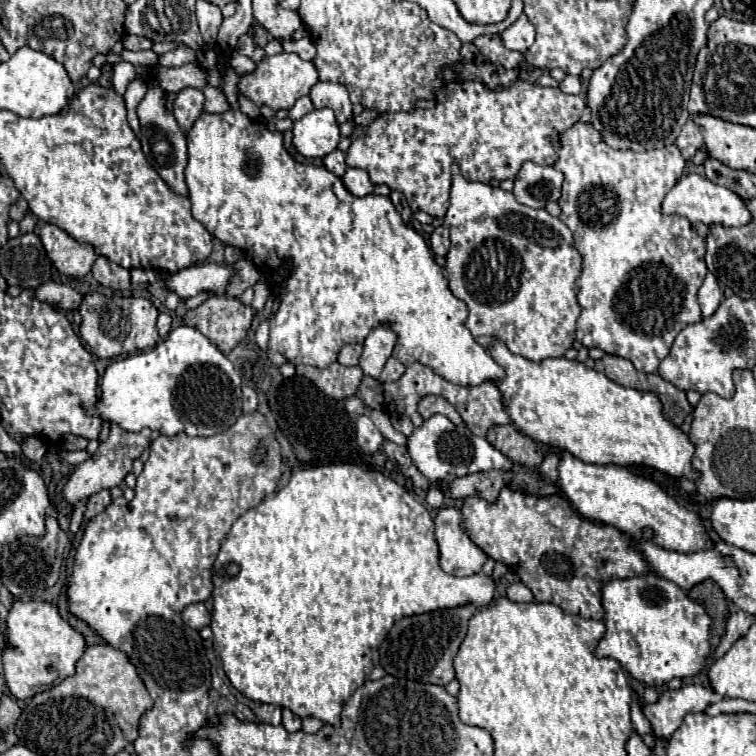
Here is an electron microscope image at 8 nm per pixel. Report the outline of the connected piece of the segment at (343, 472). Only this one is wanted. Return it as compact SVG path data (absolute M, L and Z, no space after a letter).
M351 463L323 465L323 467L307 467L293 471L289 483L279 489L275 495L263 499L257 507L245 511L231 527L227 539L221 543L219 555L213 563L213 593L211 610L211 629L215 647L221 655L223 669L231 681L231 685L241 691L245 697L271 703L279 707L291 709L299 717L317 717L333 727L339 727L339 715L343 703L351 697L351 693L365 683L369 661L373 659L373 667L379 661L379 645L383 643L389 629L403 617L421 615L437 609L453 609L461 605L477 605L485 607L493 601L495 581L483 573L475 573L469 577L455 577L441 569L439 565L439 547L435 541L435 525L429 511L417 503L409 491L397 485L393 479L381 475L379 471L365 471Z

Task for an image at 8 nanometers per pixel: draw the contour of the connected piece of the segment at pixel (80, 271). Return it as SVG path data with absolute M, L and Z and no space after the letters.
M45 223L39 229L39 237L59 273L69 277L85 277L91 271L95 259L89 243L75 241L71 235L51 223Z

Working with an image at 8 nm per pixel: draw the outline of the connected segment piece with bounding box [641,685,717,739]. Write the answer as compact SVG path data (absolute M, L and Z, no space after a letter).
M685 685L677 691L661 691L655 703L643 705L643 715L651 721L653 731L659 739L669 739L683 723L687 713L705 711L707 705L715 703L717 695L711 687Z

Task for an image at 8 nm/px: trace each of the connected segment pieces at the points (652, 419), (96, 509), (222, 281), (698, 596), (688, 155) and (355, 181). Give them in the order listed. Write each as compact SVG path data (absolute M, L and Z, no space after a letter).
M495 341L489 353L505 369L505 379L495 383L505 397L505 409L511 421L531 439L557 447L557 449L565 449L585 463L597 463L597 465L615 463L623 467L647 465L677 479L685 477L695 481L699 477L699 471L691 465L695 447L691 443L689 433L673 425L663 415L663 405L655 393L651 391L643 393L643 391L621 387L613 383L609 377L605 377L603 373L595 369L587 369L583 363L569 361L565 357L533 363L521 355L513 355L501 341Z
M107 489L91 495L91 497L89 497L89 503L87 503L87 513L85 513L85 519L83 519L81 529L85 529L87 521L89 521L93 515L99 515L109 503L111 503L111 497L109 497L109 491L107 491Z
M209 263L209 265L193 265L173 275L161 273L161 279L181 299L189 299L205 289L215 293L225 293L225 287L229 285L231 275L233 275L231 267Z
M703 581L699 585L695 585L689 591L689 597L701 605L707 607L707 613L713 619L713 635L715 637L723 637L725 633L725 623L729 619L729 603L723 595L723 591L717 587L717 583L713 581Z
M689 119L689 121L683 125L683 129L681 129L681 133L679 133L675 145L679 147L683 159L687 159L687 161L693 159L695 151L703 147L703 135L701 135L701 129L693 123L693 119Z
M349 167L347 173L343 175L343 183L357 197L365 197L365 195L369 195L373 191L373 183L369 181L369 173L365 169Z

